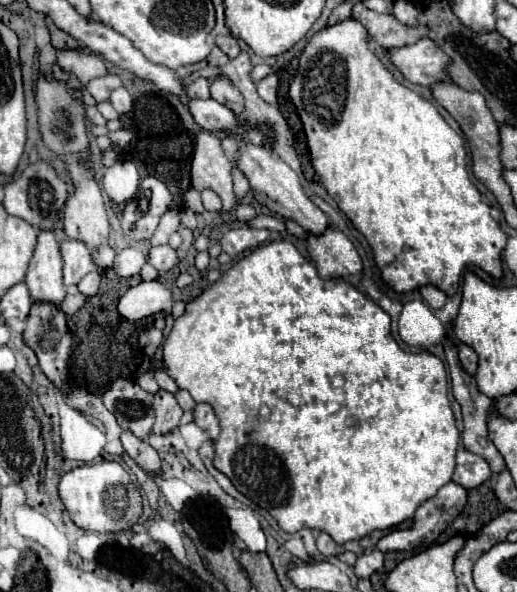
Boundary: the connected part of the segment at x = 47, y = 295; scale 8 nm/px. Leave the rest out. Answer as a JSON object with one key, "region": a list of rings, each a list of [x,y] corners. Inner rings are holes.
{"region":[[[39,232],[37,248],[25,276],[33,302],[47,302],[59,308],[65,300],[65,286],[61,278],[59,242],[53,232]]]}

